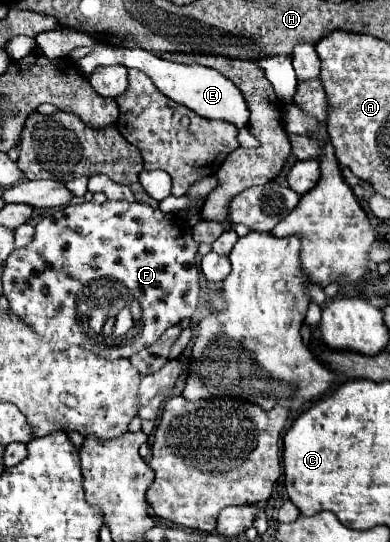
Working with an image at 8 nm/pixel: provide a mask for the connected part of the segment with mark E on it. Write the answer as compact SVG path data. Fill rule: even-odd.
M101 46L101 48L93 50L91 54L83 56L81 60L77 60L75 64L77 64L79 74L83 74L87 78L89 78L89 74L93 74L101 66L123 64L127 68L137 68L137 70L143 70L165 96L191 108L195 114L203 116L203 118L227 120L227 122L235 124L237 128L243 128L249 122L249 110L243 100L243 94L239 92L239 88L231 80L227 80L217 70L211 70L211 68L205 68L199 64L191 64L191 66L175 64L175 62L167 62L167 60L163 60L147 50L141 50L141 48L131 50L131 48L119 48L119 46Z

